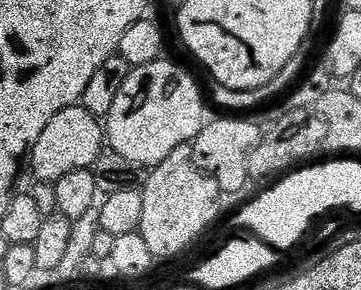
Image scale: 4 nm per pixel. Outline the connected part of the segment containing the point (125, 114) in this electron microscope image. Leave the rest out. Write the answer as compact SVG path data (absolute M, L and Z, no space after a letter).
M166 61L133 67L120 92L116 92L112 112L104 119L104 138L109 149L120 152L136 168L156 167L176 148L193 143L208 118L197 80L176 63Z

